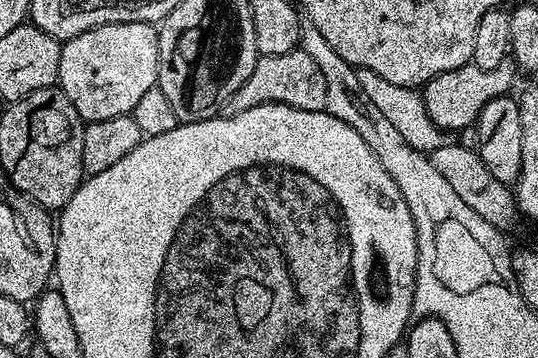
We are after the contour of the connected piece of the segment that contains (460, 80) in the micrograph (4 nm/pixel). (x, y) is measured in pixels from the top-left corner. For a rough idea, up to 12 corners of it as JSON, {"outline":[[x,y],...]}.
{"outline":[[473,63],[437,75],[422,90],[440,131],[467,129],[498,97],[517,69]]}

